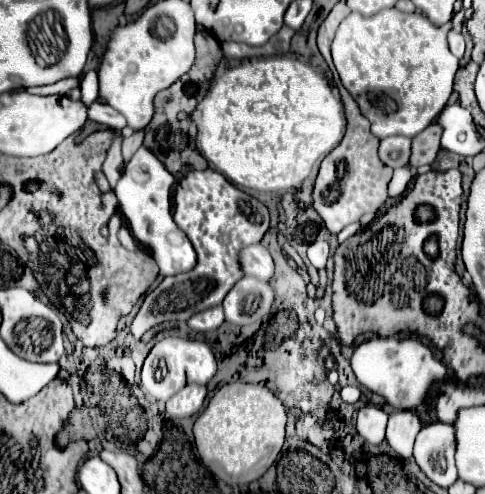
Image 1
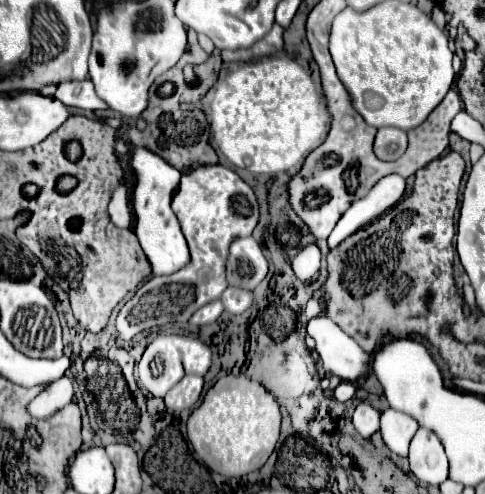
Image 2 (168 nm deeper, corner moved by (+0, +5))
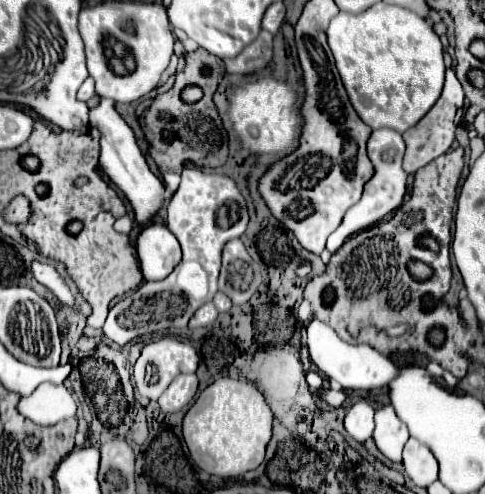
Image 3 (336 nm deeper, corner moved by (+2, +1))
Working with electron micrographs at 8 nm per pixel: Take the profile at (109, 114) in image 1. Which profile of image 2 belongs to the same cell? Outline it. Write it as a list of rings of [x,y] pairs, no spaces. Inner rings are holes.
[[[92,80],[62,82],[62,84],[58,84],[58,90],[56,90],[54,96],[58,100],[62,100],[66,106],[74,106],[74,108],[80,108],[80,110],[82,108],[88,108],[88,110],[106,108],[106,102],[96,96]]]

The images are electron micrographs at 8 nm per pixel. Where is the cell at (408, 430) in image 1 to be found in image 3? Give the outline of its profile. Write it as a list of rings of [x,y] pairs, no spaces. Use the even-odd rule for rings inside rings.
[[[382,406],[376,410],[376,428],[374,428],[374,442],[378,450],[392,462],[402,462],[402,448],[408,440],[406,424],[396,416],[394,408]]]

